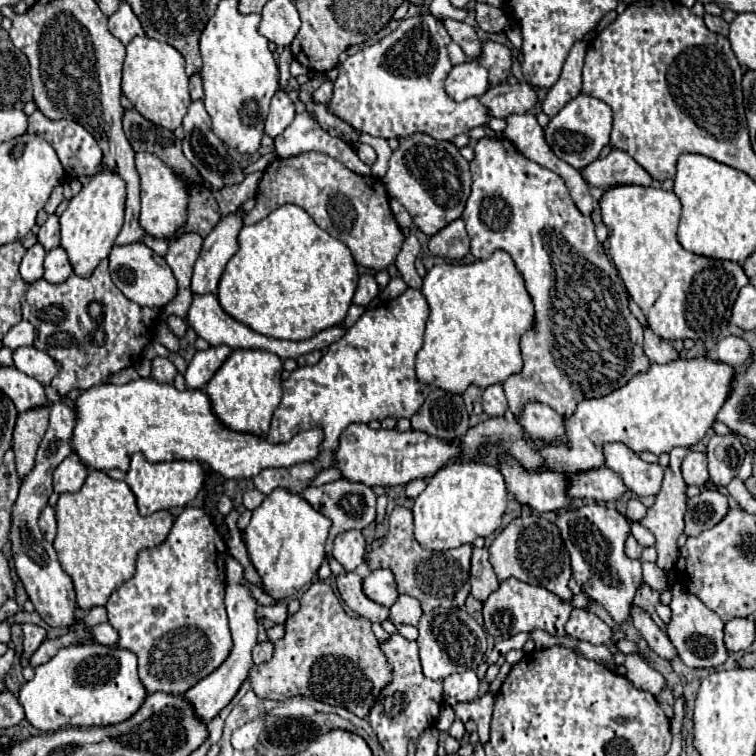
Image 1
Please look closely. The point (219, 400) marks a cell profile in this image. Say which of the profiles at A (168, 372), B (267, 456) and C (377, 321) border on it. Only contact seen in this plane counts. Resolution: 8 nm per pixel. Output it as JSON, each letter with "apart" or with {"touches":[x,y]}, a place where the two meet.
{"A":"apart","B":{"touches":[222,423]},"C":{"touches":[275,409]}}

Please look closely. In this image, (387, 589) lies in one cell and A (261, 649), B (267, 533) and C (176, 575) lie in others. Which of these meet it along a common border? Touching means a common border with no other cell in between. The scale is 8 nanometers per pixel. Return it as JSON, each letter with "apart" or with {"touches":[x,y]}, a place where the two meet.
{"A":"apart","B":"apart","C":"apart"}

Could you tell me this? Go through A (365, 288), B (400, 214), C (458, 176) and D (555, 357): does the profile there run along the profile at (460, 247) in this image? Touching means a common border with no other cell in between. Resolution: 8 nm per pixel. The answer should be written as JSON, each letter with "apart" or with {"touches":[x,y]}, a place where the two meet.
{"A":"apart","B":"apart","C":{"touches":[444,226]},"D":{"touches":[467,233]}}

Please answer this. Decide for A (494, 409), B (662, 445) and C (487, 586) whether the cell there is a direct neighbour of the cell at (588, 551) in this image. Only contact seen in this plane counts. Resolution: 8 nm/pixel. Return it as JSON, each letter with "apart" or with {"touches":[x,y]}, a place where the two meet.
{"A":"apart","B":{"touches":[564,507]},"C":"apart"}

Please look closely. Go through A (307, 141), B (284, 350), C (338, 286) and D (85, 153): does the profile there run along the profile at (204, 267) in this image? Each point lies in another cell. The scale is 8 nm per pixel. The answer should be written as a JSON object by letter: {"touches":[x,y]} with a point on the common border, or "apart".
{"A":"apart","B":{"touches":[204,293]},"C":{"touches":[229,259]},"D":"apart"}

